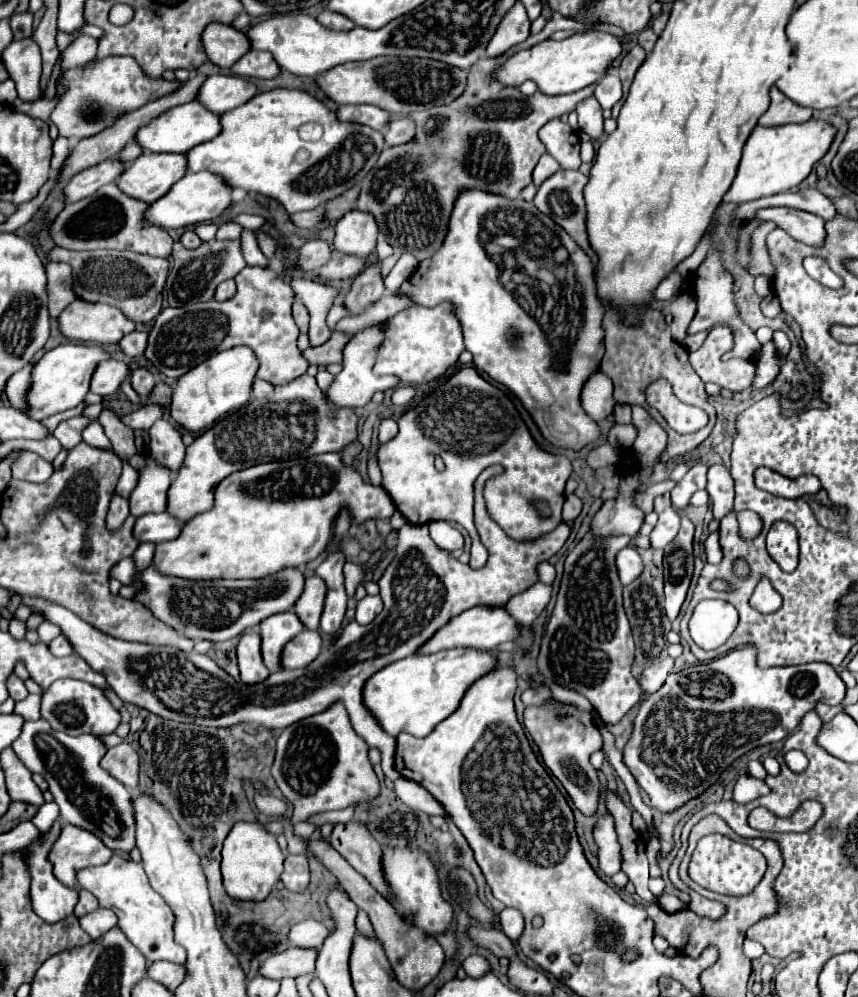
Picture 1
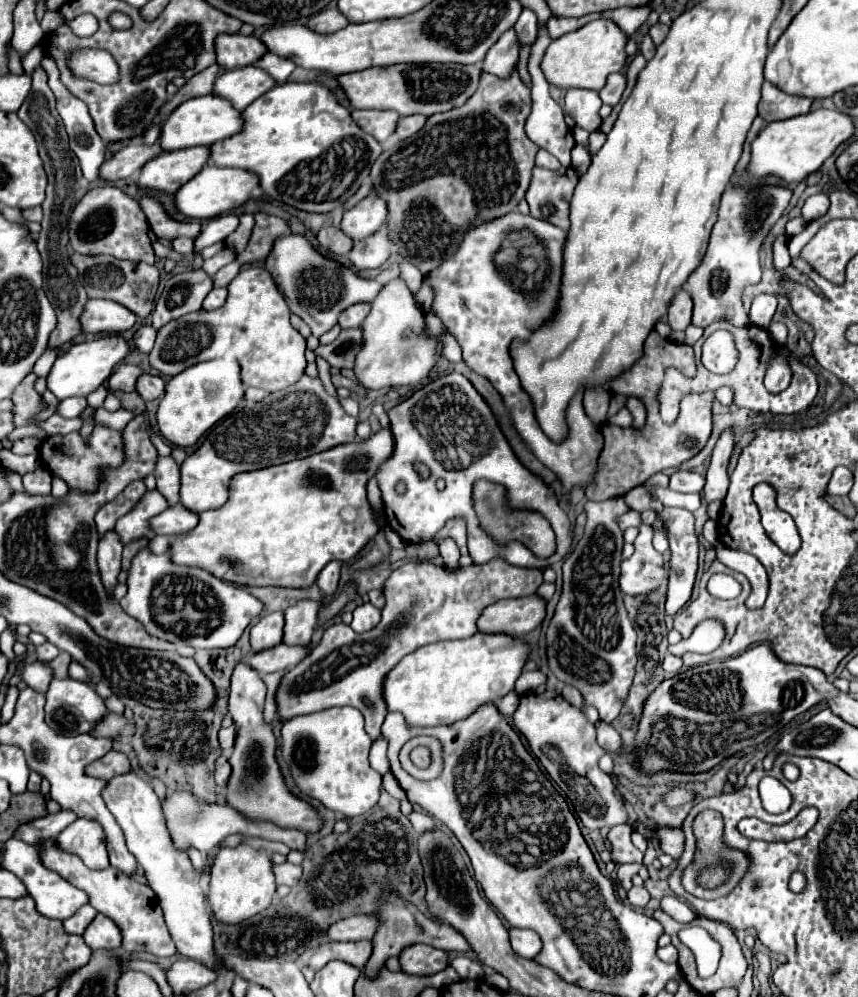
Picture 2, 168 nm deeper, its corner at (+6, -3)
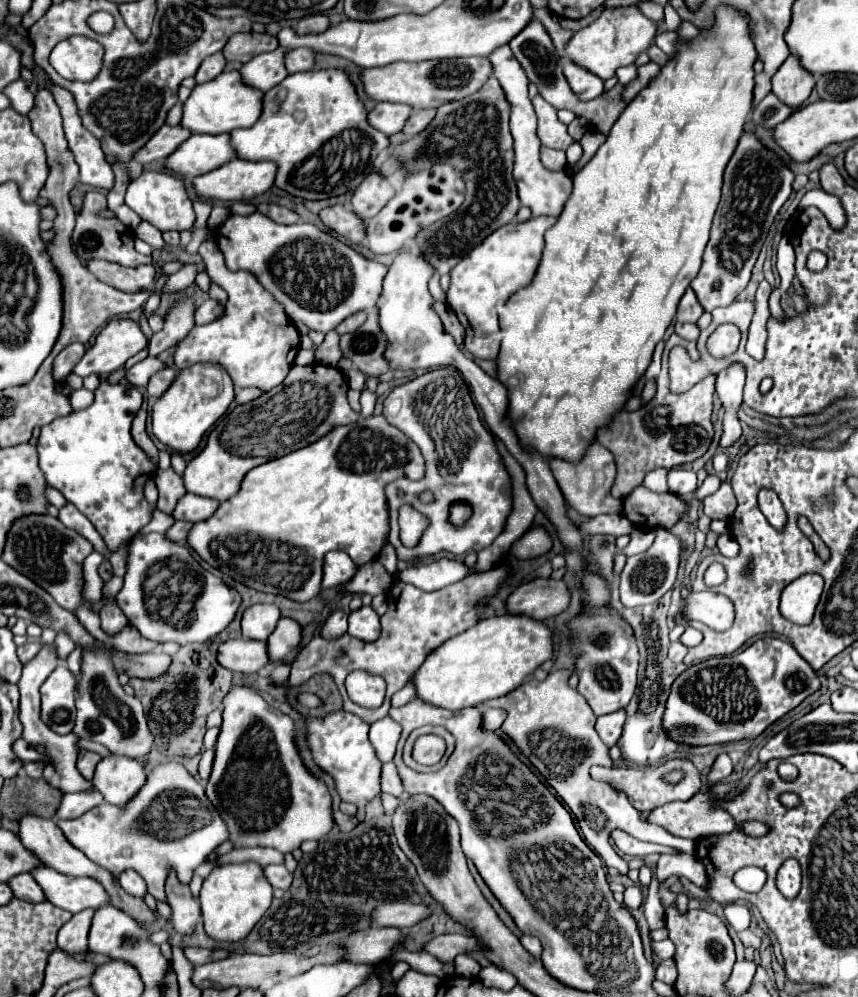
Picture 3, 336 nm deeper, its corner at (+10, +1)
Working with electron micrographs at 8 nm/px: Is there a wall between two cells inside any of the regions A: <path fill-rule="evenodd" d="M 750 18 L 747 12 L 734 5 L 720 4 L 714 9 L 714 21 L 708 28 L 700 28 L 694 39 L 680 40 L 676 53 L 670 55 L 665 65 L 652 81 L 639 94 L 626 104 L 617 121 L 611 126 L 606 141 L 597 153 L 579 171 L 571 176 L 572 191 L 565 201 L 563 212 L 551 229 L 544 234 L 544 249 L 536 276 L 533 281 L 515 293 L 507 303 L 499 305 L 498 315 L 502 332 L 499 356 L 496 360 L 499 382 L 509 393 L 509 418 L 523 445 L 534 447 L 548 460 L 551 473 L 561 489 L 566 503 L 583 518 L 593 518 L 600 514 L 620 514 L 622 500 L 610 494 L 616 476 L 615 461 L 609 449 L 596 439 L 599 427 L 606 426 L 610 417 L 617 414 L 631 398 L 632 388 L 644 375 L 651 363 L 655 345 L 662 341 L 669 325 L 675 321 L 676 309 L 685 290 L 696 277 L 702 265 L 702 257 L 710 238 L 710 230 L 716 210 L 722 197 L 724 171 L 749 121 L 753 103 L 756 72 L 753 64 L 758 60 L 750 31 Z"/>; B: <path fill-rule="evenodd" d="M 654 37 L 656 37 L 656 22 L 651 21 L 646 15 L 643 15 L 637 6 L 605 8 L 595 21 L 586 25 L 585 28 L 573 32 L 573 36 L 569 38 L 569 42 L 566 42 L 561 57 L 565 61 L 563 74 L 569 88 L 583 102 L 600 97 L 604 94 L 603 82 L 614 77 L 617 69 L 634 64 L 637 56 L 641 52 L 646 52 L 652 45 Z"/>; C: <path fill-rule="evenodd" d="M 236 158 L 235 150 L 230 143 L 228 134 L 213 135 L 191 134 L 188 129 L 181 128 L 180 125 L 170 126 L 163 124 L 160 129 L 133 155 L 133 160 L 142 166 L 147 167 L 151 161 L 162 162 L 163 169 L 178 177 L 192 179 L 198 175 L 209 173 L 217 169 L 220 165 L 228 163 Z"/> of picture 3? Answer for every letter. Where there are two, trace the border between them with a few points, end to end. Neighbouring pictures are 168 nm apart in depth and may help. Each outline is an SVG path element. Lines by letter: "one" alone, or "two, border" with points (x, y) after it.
A: two, border (595, 439), (584, 449), (582, 455), (576, 461), (569, 461), (557, 456), (547, 459)
B: two, border (565, 61), (590, 71), (603, 81)
C: two, border (191, 134), (176, 147), (162, 162)

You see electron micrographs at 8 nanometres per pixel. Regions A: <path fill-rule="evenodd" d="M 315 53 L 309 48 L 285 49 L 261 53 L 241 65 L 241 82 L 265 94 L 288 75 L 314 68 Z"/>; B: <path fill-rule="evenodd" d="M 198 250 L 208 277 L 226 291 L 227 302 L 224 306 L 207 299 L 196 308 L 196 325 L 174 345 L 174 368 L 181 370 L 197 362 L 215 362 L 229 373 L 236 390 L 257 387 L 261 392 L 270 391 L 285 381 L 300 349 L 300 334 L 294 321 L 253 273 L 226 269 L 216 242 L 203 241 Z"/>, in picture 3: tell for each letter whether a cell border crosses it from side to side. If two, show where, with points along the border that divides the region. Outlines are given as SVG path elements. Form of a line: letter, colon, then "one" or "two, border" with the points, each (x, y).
A: two, border (288, 50), (283, 56), (283, 64), (289, 74)
B: two, border (224, 306), (221, 314), (213, 320), (196, 324)

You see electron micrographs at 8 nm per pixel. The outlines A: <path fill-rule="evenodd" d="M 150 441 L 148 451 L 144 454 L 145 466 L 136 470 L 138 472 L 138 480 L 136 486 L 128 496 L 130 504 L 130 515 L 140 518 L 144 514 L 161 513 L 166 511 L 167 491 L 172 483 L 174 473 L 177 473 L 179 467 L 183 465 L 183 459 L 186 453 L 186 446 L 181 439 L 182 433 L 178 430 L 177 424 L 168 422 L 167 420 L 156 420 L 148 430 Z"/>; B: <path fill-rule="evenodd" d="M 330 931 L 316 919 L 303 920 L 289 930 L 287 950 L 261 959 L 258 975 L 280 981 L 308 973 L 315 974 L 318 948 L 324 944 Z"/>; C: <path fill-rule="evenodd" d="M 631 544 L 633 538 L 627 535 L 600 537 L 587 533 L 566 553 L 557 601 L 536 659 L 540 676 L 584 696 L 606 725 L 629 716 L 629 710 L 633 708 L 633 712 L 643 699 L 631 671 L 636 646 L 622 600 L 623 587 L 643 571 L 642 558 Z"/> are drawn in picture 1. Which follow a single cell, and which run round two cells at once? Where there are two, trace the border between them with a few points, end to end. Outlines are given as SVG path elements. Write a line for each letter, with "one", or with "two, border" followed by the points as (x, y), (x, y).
A: two, border (147, 453), (160, 464), (173, 473)
B: two, border (288, 947), (303, 947), (317, 949)
C: two, border (630, 546), (626, 545), (614, 557), (616, 573), (623, 586)

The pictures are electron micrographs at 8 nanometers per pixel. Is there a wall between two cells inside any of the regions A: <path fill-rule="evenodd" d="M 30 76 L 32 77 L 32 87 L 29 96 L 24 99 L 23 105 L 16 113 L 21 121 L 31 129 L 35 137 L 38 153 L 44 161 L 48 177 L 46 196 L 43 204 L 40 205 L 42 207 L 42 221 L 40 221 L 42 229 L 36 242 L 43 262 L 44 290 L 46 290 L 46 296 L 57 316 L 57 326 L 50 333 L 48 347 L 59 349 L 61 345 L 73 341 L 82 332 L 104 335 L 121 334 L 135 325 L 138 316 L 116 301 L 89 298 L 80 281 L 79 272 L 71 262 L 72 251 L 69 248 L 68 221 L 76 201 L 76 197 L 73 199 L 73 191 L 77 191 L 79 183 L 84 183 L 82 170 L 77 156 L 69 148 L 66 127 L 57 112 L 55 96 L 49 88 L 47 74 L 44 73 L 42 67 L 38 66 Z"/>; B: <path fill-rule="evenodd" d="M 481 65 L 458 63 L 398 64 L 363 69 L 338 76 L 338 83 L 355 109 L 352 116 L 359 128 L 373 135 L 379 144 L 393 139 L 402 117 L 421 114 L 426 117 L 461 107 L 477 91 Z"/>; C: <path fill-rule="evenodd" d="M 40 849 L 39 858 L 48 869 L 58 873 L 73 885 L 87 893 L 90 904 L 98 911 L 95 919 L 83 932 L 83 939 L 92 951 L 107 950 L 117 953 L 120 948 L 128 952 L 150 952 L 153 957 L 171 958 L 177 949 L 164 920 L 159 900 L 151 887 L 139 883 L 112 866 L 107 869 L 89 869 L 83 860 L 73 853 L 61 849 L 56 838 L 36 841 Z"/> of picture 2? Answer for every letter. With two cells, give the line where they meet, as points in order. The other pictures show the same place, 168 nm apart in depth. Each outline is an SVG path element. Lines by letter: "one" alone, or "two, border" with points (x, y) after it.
A: two, border (90, 300), (85, 303), (84, 311), (79, 317), (82, 331)
B: two, border (355, 110), (395, 109), (402, 116)
C: two, border (98, 913), (106, 914), (116, 922), (121, 931), (122, 947)

